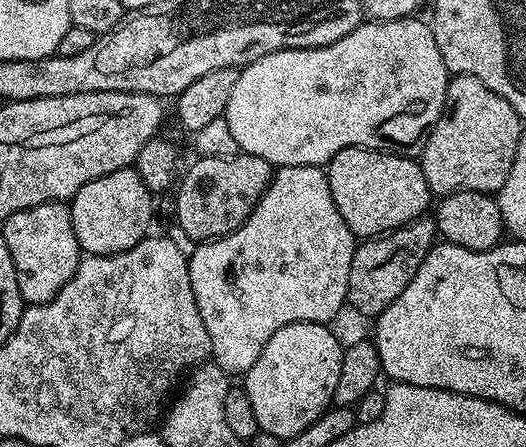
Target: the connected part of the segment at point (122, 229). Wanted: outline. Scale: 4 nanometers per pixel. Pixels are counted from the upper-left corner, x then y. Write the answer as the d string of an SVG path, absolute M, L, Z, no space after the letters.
M133 169L112 171L100 179L92 179L76 191L69 202L72 227L76 231L79 250L95 257L111 257L136 247L151 232L155 198L144 187L140 175Z

